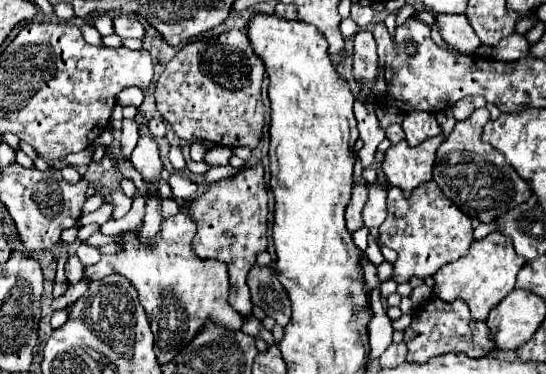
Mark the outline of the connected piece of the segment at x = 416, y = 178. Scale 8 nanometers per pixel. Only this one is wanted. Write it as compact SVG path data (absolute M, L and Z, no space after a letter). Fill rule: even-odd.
M435 136L427 138L415 148L411 148L405 140L391 146L385 152L385 160L381 164L381 170L385 172L391 186L399 186L403 190L403 196L409 198L409 194L419 184L429 182L435 162L435 150L443 140L445 136Z

